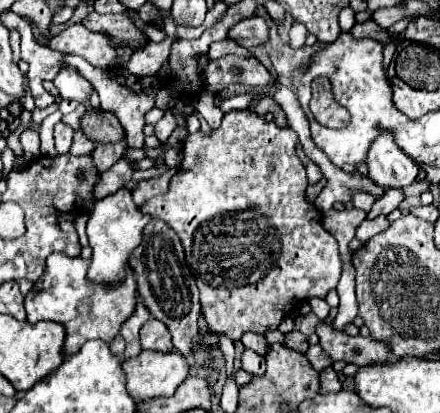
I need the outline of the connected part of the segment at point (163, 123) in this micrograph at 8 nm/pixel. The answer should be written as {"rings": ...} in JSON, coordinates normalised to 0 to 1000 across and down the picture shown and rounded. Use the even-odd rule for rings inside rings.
{"rings":[[[375,269],[370,288],[352,303],[352,332],[357,332],[361,341],[380,341],[384,327],[398,317],[398,308],[402,308],[402,298],[398,298],[393,274],[389,274],[389,269]]]}

